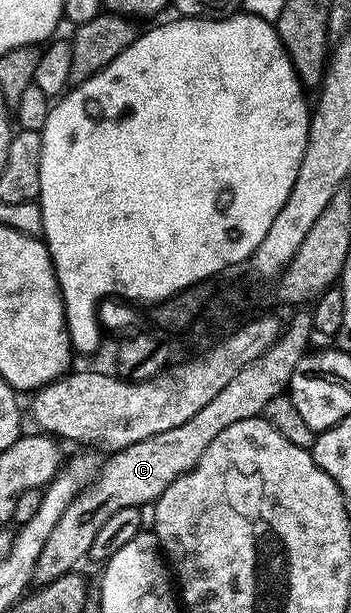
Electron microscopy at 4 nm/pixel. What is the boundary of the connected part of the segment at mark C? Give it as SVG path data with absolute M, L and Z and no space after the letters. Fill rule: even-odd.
M299 308L295 315L280 329L279 339L276 340L253 364L245 364L201 412L193 412L185 424L177 424L177 428L169 428L160 434L149 436L123 450L114 451L111 459L104 461L99 467L98 477L87 486L65 509L61 520L54 525L41 556L36 560L34 585L36 587L49 584L57 580L62 574L72 573L82 558L86 559L91 552L91 545L101 532L105 520L113 516L113 512L121 512L121 508L143 508L153 504L185 472L189 472L205 456L205 448L225 432L237 420L249 420L262 415L265 404L273 400L273 396L284 393L291 385L293 368L301 364L304 354L308 353L312 345L313 327L311 324L311 311Z

